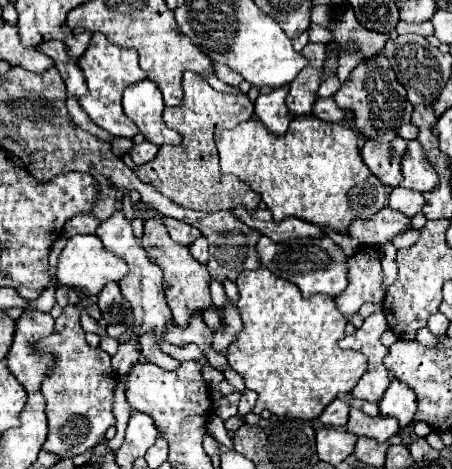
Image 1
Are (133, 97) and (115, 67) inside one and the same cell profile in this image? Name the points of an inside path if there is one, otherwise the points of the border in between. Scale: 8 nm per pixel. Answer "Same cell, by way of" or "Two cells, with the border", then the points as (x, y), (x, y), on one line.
Two cells, with the border (139, 132), (138, 126), (124, 114), (122, 98), (123, 93), (130, 86), (148, 79)

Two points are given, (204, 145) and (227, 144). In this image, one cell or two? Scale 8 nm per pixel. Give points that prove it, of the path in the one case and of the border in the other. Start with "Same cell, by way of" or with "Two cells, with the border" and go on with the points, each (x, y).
Two cells, with the border (254, 116), (250, 120), (240, 122), (235, 128), (217, 129), (214, 134), (214, 140), (219, 152), (220, 170), (224, 174), (236, 176), (241, 182)

